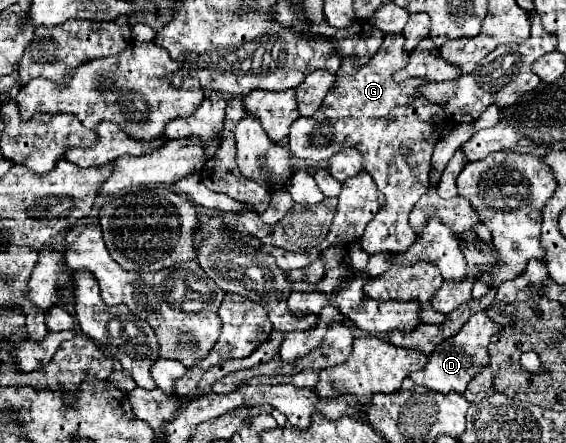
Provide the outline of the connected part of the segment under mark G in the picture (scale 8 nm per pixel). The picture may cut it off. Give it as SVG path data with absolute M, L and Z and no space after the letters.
M387 35L383 39L383 45L379 47L379 51L361 69L355 69L349 59L343 61L337 71L337 83L331 91L327 91L323 105L317 109L317 113L313 117L299 117L295 121L295 125L291 125L291 133L289 133L289 151L297 159L327 161L339 149L345 149L345 147L353 147L363 155L363 171L367 171L373 177L379 191L385 193L385 197L387 197L387 205L381 207L381 211L367 225L367 229L361 237L363 249L371 255L381 253L381 251L383 253L407 251L413 245L413 241L417 239L417 233L409 225L409 213L413 211L415 203L421 199L421 195L429 187L431 153L445 129L443 107L415 97L415 91L427 81L411 78L401 82L400 85L393 81L393 73L403 69L407 65L407 61L409 61L409 55L403 49L401 35Z

